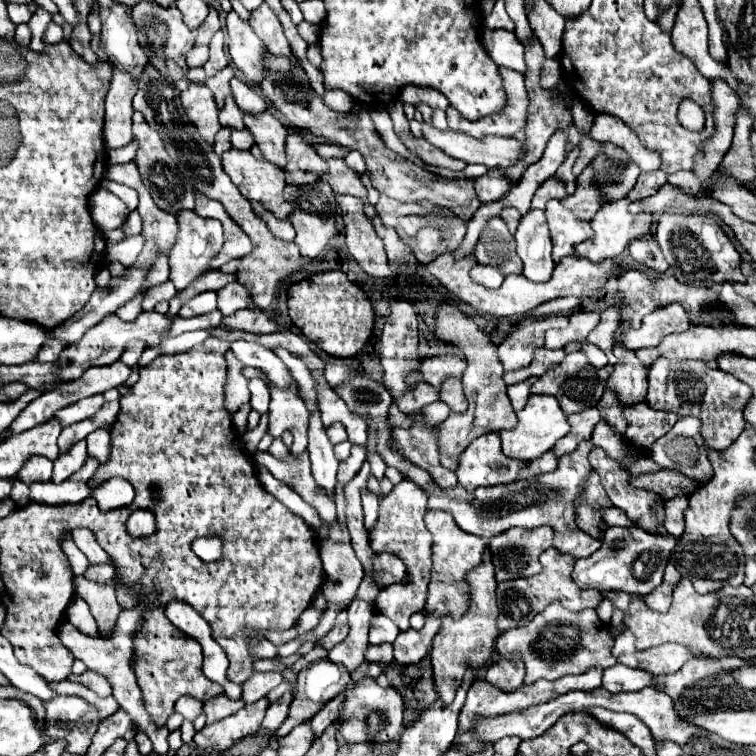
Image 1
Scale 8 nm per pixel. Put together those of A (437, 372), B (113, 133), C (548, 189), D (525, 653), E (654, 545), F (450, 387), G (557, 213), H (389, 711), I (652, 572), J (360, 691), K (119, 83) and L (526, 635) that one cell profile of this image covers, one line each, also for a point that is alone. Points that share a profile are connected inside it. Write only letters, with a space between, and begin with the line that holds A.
A
B K
C
D L
E I
F
G
H J

